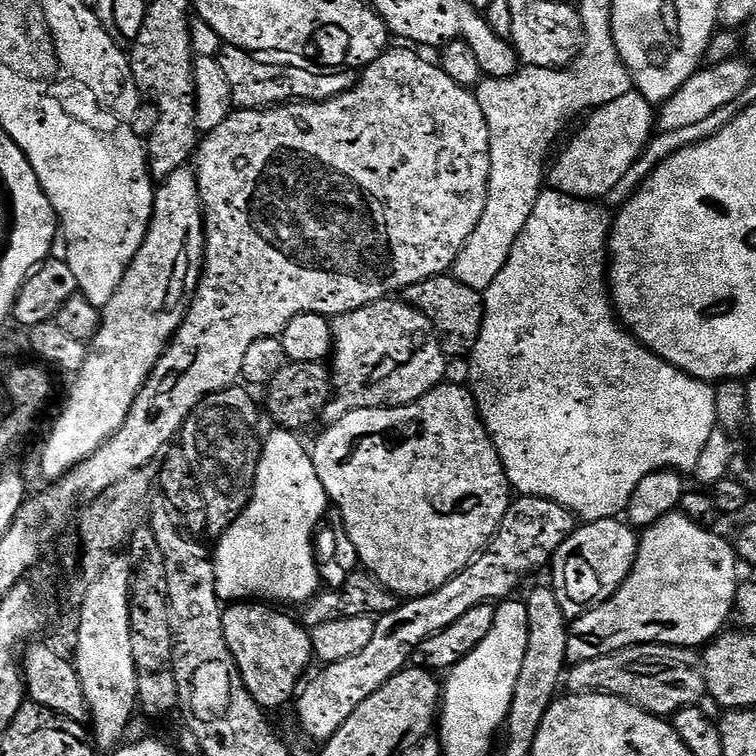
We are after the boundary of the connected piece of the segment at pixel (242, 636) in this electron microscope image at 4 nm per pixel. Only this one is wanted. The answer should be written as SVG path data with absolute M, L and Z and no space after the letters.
M232 602L224 608L226 640L238 670L252 697L265 710L291 705L304 671L314 664L311 631L297 617L295 620L279 610L284 611L268 602Z

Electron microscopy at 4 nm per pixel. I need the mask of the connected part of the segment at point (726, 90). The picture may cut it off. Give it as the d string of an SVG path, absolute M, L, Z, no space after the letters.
M733 58L721 64L701 67L665 104L658 108L658 128L664 132L684 132L703 125L722 106L736 104L739 96L752 84L753 65L744 58Z

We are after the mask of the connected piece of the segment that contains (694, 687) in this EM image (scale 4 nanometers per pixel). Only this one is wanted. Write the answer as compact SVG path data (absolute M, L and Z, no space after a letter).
M668 644L632 645L605 657L571 665L566 672L566 688L569 693L608 692L661 718L671 718L684 708L699 705L708 690L701 653Z

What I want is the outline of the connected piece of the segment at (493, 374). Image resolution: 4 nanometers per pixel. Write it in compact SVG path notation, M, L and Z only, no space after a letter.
M555 190L541 191L538 202L534 202L534 210L530 210L530 219L527 220L526 226L522 226L522 234L518 234L518 242L514 242L510 250L510 258L506 258L506 266L502 266L498 278L494 278L494 282L490 282L488 289L482 293L482 330L466 360L469 380L467 383L476 400L476 411L480 413L480 418L498 450L498 458L506 470L509 485L519 495L537 496L558 502L584 522L619 517L628 507L630 494L634 494L634 486L638 486L638 482L642 482L646 474L665 470L675 470L681 474L691 473L698 466L698 458L702 455L710 434L718 428L714 402L715 387L709 381L694 378L660 356L654 355L618 319L606 275L608 233L612 230L614 216L600 204L603 203L583 200Z

